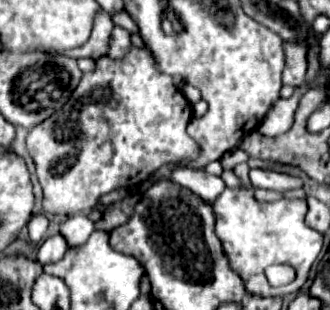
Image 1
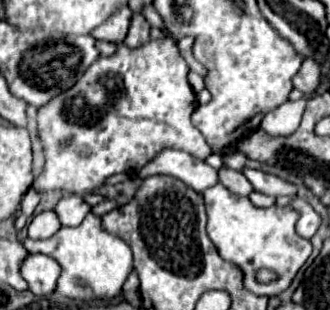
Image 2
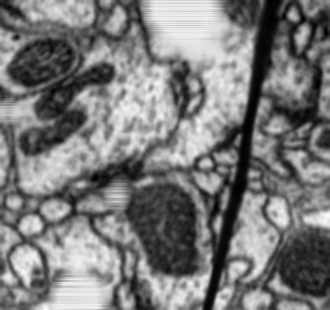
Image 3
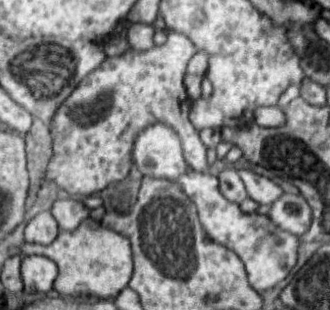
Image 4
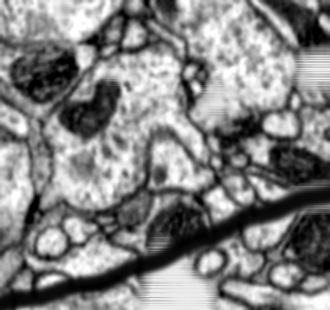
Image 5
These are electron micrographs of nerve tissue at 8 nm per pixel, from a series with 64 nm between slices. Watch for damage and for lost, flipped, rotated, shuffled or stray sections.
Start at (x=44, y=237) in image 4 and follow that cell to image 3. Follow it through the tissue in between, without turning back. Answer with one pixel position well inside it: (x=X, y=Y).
(x=31, y=225)

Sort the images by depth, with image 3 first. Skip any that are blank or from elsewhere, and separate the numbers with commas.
3, 1, 2, 5, 4

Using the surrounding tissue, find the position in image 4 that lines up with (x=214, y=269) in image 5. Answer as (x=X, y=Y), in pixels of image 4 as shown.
(x=213, y=307)

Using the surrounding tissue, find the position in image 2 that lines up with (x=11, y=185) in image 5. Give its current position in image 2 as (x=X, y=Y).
(x=10, y=171)

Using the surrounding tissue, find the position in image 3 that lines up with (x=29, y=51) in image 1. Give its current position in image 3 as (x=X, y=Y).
(x=41, y=30)

